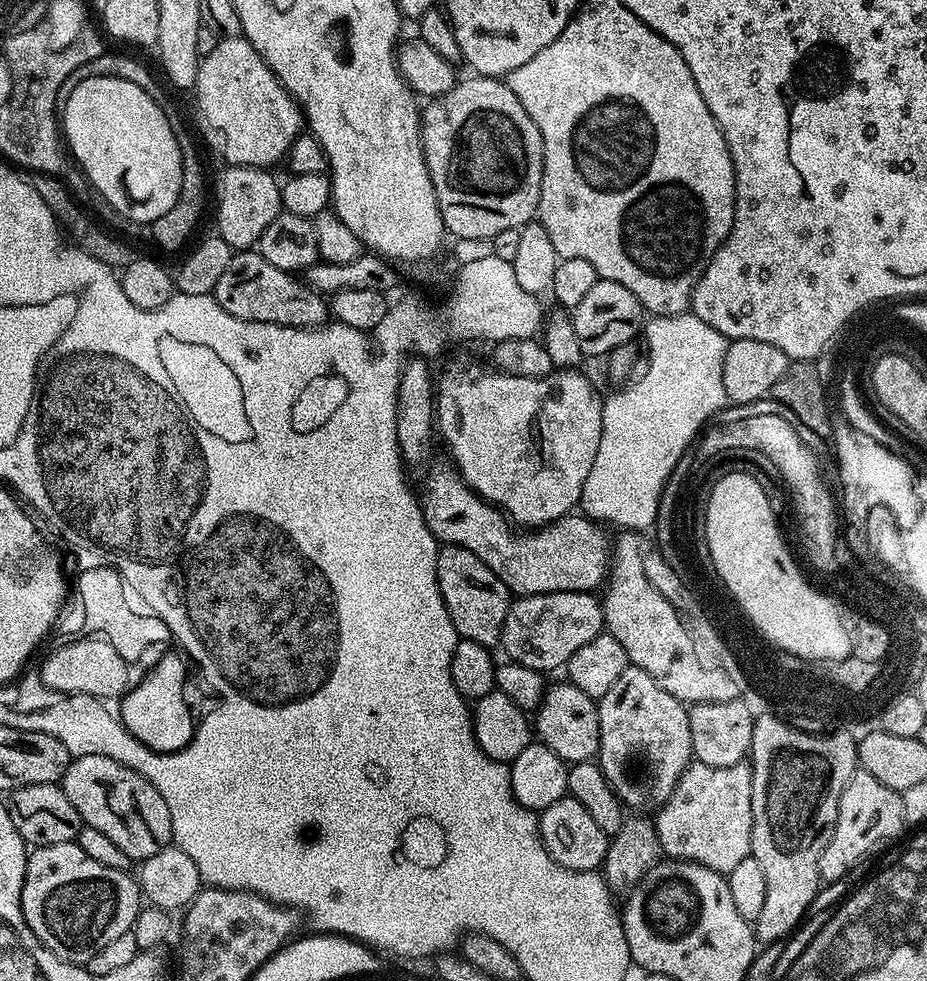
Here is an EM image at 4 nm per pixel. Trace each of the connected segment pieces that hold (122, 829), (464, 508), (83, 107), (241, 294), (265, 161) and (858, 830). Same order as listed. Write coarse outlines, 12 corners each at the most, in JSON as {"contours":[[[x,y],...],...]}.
{"contours":[[[77,756],[62,787],[81,821],[132,861],[172,844],[142,774]],[[433,467],[424,517],[517,597],[592,592],[612,544],[569,514],[517,531],[455,467]],[[126,78],[62,100],[71,159],[128,221],[182,190],[165,106]],[[256,250],[233,255],[214,295],[234,318],[319,328],[329,301]],[[249,40],[203,56],[194,95],[229,165],[271,169],[300,105]],[[857,770],[818,858],[840,880],[906,829],[903,795]]]}

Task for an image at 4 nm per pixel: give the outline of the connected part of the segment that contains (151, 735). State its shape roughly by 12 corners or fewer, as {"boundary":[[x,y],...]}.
{"boundary":[[168,656],[121,697],[118,716],[148,749],[184,746],[184,667]]}

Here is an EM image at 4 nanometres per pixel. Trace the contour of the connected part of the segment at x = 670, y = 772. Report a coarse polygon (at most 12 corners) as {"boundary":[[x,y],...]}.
{"boundary":[[629,666],[599,700],[598,763],[652,814],[693,763],[688,708]]}

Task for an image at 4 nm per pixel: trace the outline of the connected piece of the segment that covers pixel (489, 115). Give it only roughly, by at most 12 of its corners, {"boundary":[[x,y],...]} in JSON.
{"boundary":[[457,79],[420,141],[445,229],[537,219],[544,143],[507,82]]}

